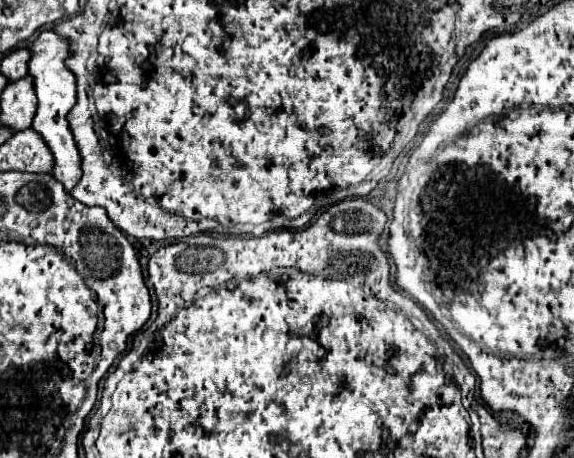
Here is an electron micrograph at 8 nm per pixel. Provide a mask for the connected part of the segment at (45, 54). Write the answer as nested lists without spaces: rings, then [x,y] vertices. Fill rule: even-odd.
[[[42,30],[30,44],[30,50],[32,60],[28,62],[28,72],[34,76],[34,90],[38,96],[38,110],[32,120],[32,128],[42,134],[50,146],[54,154],[54,176],[64,184],[66,194],[70,194],[70,188],[74,188],[78,178],[82,178],[82,158],[78,156],[78,146],[74,144],[74,134],[70,132],[70,124],[66,120],[68,112],[76,104],[76,76],[66,68],[66,56],[72,56],[70,44],[66,44],[66,40],[62,40],[54,30]]]

